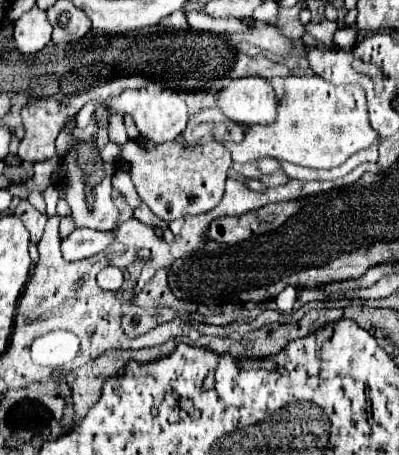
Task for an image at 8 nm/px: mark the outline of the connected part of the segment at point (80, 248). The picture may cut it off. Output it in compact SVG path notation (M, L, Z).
M74 229L66 239L62 239L62 257L68 261L86 259L104 251L112 241L112 233L92 231L92 229Z

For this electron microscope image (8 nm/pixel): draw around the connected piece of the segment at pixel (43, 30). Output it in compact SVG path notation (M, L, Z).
M32 7L14 23L14 41L16 49L24 55L42 51L50 43L52 25L46 19L46 11Z

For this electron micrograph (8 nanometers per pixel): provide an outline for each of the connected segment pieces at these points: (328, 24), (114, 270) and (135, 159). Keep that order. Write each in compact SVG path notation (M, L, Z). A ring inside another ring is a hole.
M323 20L320 23L313 22L305 25L305 30L307 33L314 36L320 42L322 42L327 48L337 50L338 47L333 44L334 33L338 29L338 24L335 21Z
M104 267L98 273L98 285L102 289L112 289L118 291L122 287L122 271L118 267Z
M128 141L122 149L122 157L132 165L132 181L138 195L146 205L150 205L152 213L164 221L208 213L214 209L224 195L226 173L232 165L226 147L216 141L196 147L172 141L156 145L154 149L144 149L136 141Z

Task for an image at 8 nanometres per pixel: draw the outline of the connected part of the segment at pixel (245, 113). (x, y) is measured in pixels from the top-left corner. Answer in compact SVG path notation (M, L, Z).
M262 77L234 79L218 93L222 113L244 127L254 123L270 123L276 117L278 99L270 83Z

